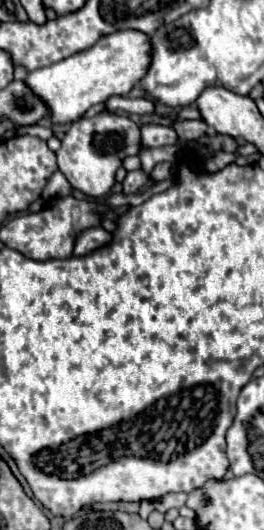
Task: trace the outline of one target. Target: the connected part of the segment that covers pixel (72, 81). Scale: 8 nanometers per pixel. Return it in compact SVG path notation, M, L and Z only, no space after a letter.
M123 30L99 38L91 48L75 52L51 66L37 68L25 76L27 88L49 108L53 124L65 124L81 118L93 104L105 102L113 94L127 94L137 84L151 62L149 36L137 30Z

